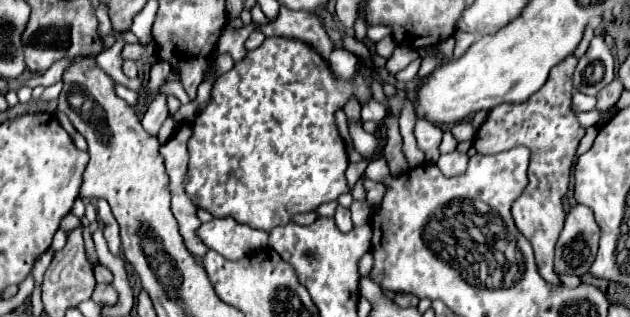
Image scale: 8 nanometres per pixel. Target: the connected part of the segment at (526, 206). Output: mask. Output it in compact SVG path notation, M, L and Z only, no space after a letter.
M566 56L558 66L550 70L548 82L528 98L528 102L520 104L500 104L488 110L484 124L478 128L474 136L474 150L478 154L496 154L502 150L510 150L514 146L526 146L530 150L530 166L528 166L528 186L524 194L512 204L512 218L516 228L526 236L526 240L534 248L534 258L538 266L538 274L554 286L562 286L560 278L552 270L554 260L554 244L564 224L564 208L562 196L570 184L570 170L576 154L576 146L584 136L584 128L578 124L576 112L572 112L572 70L576 68L576 56Z

